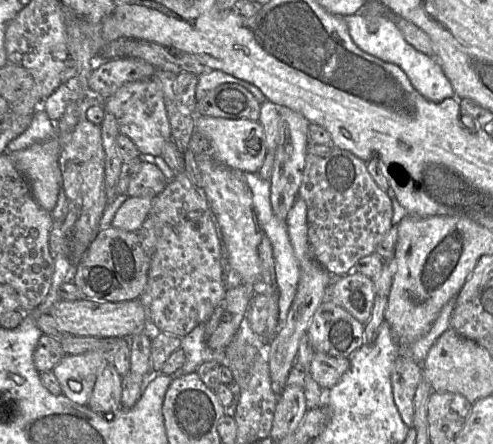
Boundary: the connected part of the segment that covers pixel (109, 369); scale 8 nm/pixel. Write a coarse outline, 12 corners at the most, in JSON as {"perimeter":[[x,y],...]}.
{"perimeter":[[112,362],[99,373],[87,406],[121,407],[123,377]]}

